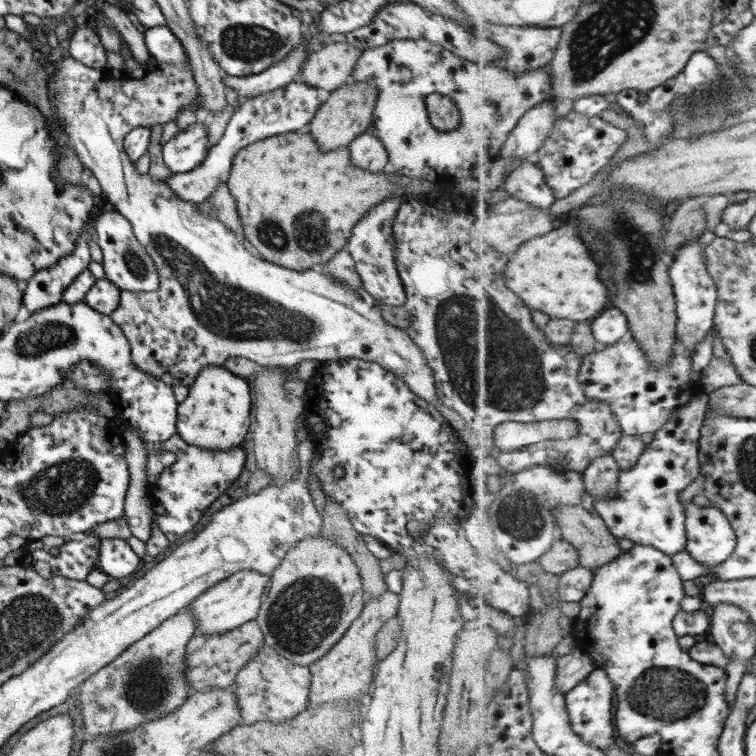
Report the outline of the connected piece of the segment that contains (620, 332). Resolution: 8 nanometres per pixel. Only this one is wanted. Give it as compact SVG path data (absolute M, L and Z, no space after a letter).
M611 306L594 319L592 331L600 347L613 345L630 335L631 326L628 315L620 308Z

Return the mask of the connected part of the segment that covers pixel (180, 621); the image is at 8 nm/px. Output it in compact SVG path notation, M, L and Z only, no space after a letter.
M179 610L85 679L74 692L79 694L79 704L83 706L85 734L89 737L118 734L181 706L190 694L183 678L184 654L195 627L189 610Z

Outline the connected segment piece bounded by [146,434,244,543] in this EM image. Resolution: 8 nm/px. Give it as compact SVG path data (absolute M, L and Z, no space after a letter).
M177 434L162 442L162 445L163 450L173 454L176 460L158 474L152 488L146 490L146 495L153 505L160 504L164 508L165 514L155 514L154 520L167 541L173 543L197 524L203 511L210 509L219 494L223 494L229 484L241 474L244 453L241 446L234 446L229 450L207 450L191 446Z

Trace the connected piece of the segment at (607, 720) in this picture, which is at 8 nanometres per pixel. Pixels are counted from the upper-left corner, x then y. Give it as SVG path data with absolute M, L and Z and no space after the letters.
M597 668L566 695L566 707L573 730L591 746L607 750L615 742L616 723L613 723L613 696L616 687L606 670Z

